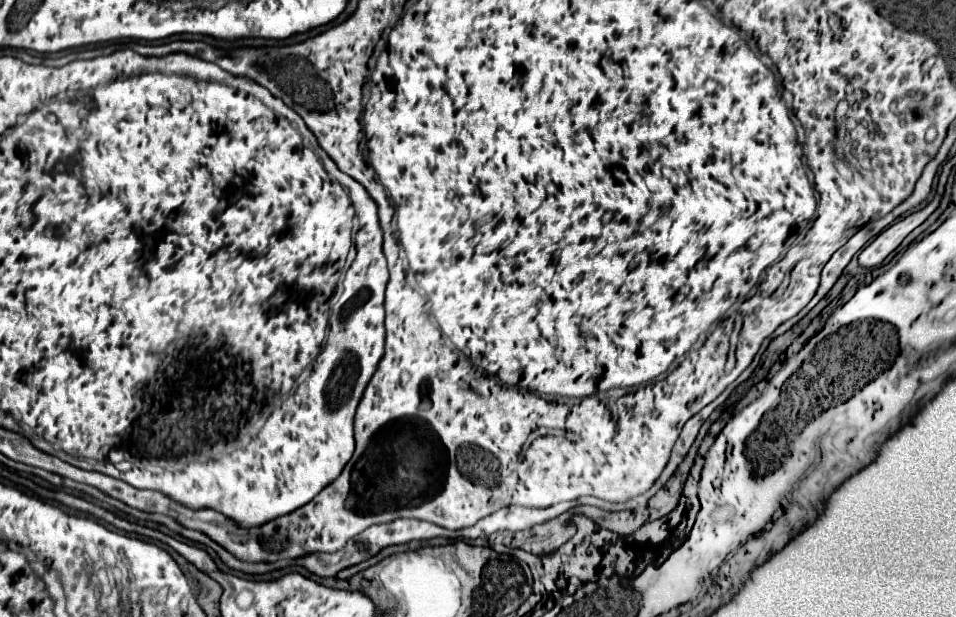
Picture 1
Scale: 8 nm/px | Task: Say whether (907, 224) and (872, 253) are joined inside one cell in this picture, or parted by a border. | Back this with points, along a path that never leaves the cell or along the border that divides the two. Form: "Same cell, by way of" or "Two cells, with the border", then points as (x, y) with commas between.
Same cell, by way of (871, 249)

